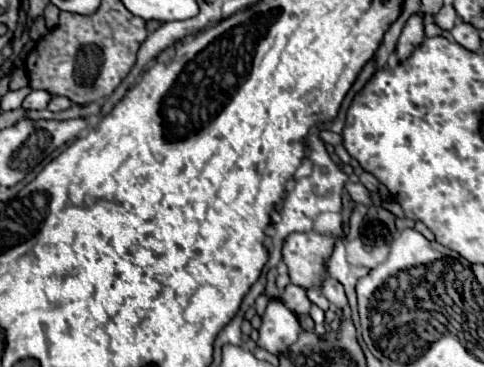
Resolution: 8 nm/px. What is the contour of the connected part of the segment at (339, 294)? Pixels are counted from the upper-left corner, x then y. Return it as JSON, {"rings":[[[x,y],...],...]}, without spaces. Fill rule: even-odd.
{"rings":[[[329,276],[325,277],[325,282],[323,282],[323,290],[325,298],[337,306],[337,308],[345,308],[347,306],[347,296],[345,296],[345,288],[341,286],[341,282],[337,282],[335,278]]]}

